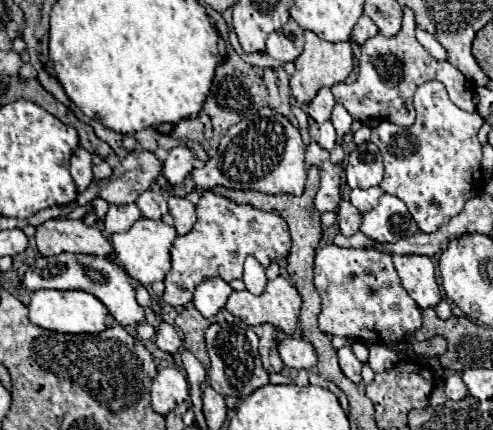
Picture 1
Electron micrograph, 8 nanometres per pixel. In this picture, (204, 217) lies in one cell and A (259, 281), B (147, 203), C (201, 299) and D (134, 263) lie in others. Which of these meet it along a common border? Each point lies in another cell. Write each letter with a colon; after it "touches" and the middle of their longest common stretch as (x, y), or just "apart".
A: touches (257, 261)
B: apart
C: touches (206, 277)
D: touches (170, 257)

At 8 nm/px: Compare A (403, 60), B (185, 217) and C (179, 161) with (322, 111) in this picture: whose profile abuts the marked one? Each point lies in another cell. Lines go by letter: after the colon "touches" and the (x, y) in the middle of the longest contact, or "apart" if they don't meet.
A: touches (333, 95)
B: apart
C: apart

